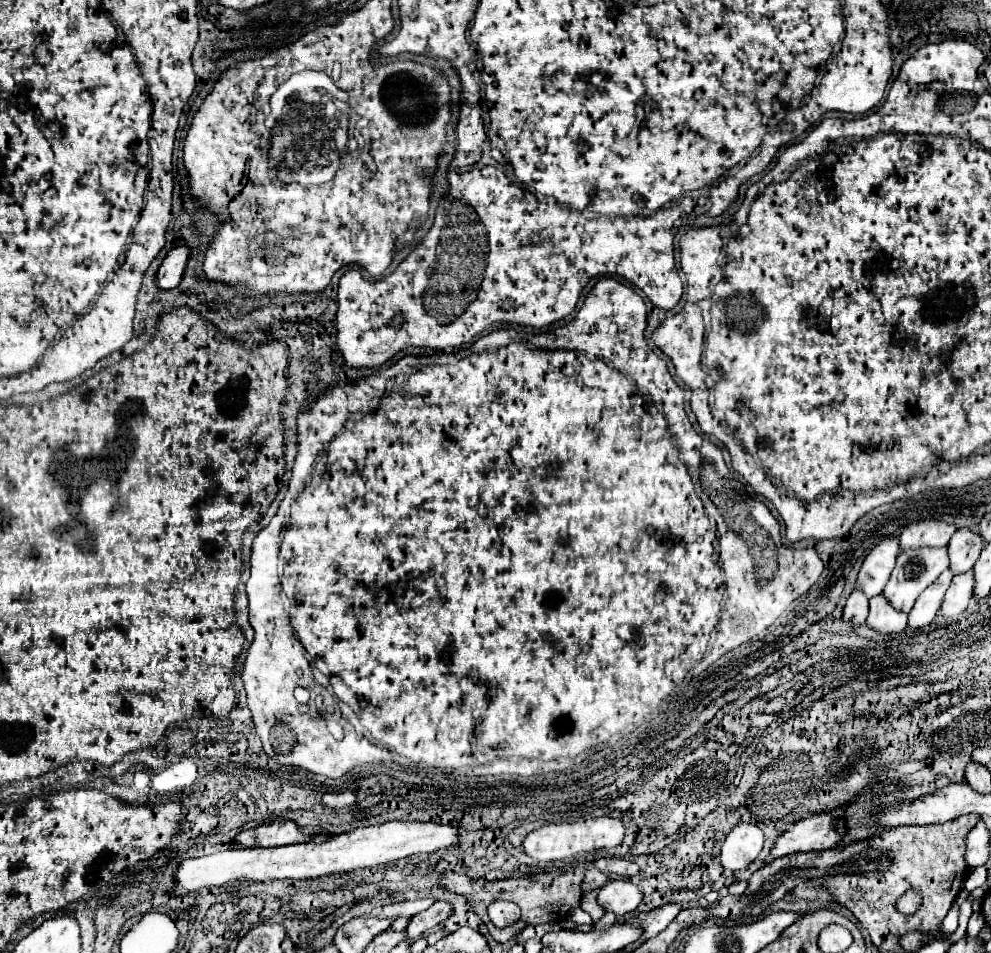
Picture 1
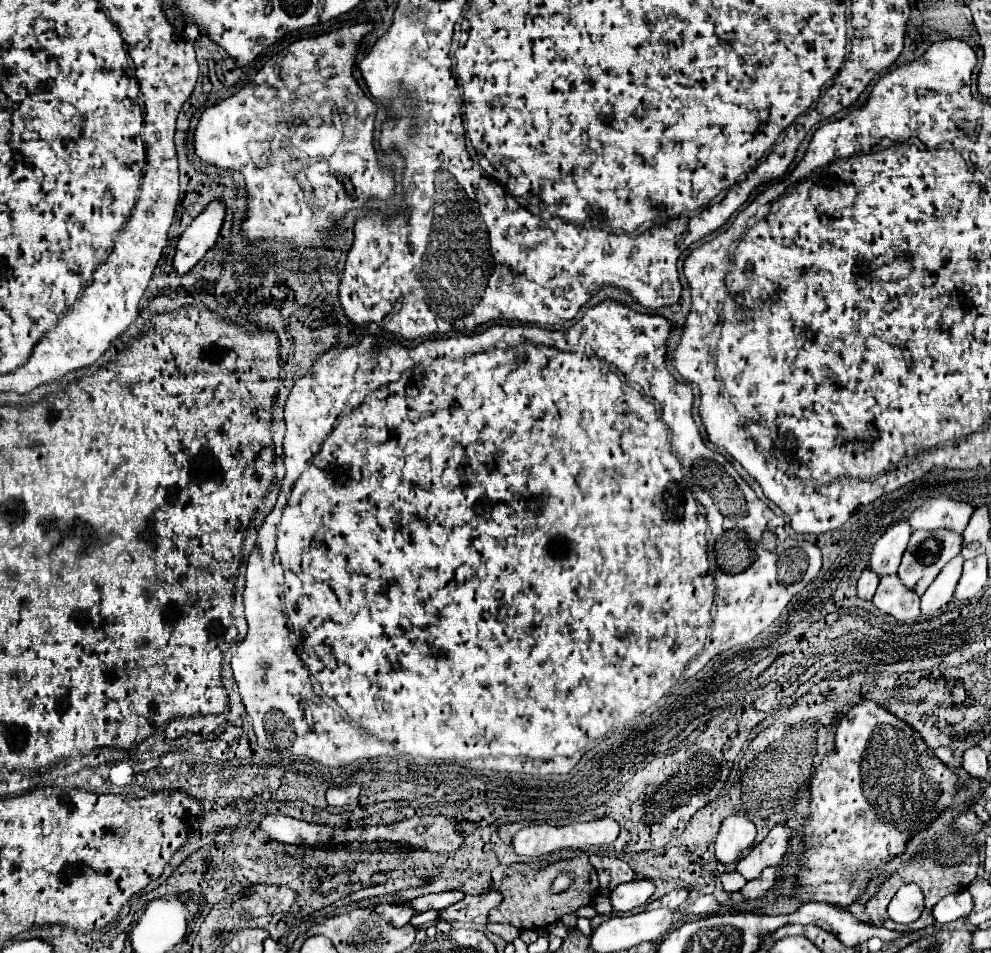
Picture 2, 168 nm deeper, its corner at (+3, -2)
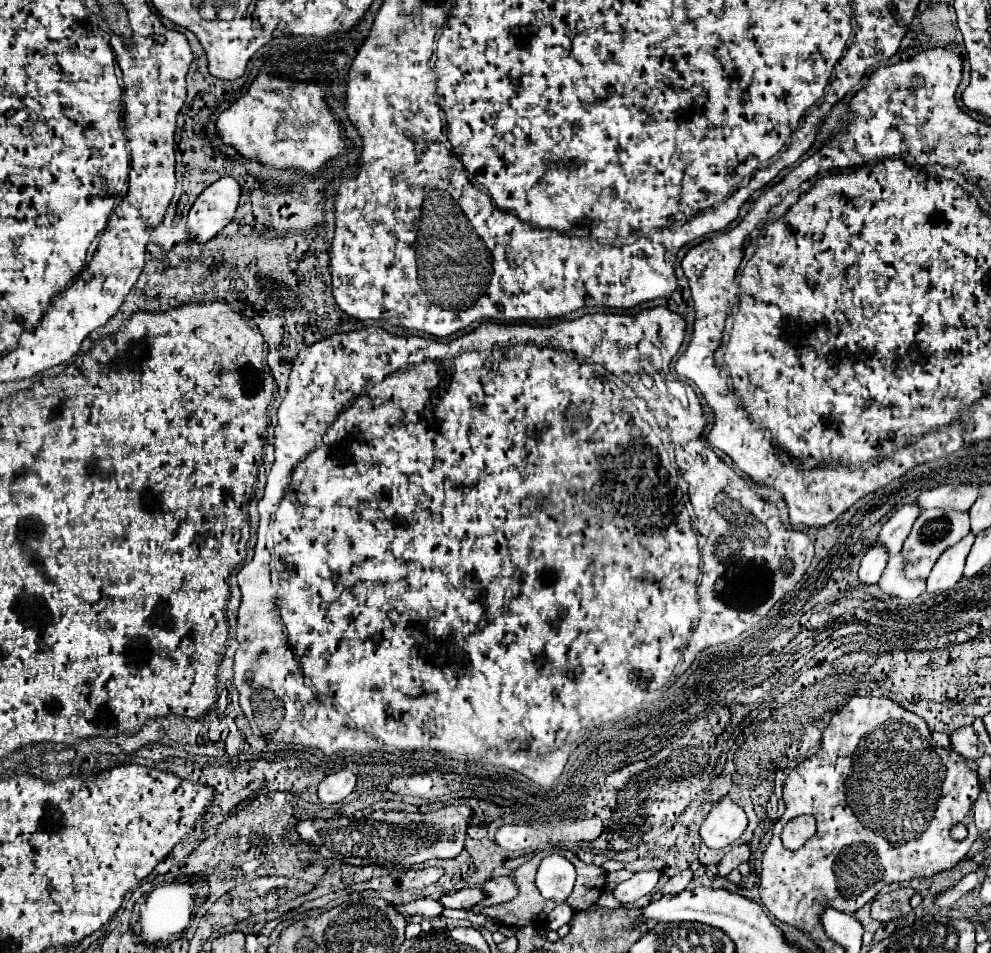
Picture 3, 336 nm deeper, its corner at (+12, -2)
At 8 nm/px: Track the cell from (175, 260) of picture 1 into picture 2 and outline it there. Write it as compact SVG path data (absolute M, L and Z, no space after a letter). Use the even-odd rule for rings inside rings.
M213 202L181 234L173 256L173 270L177 276L187 274L205 256L205 252L213 248L223 218L225 218L225 206L221 202Z

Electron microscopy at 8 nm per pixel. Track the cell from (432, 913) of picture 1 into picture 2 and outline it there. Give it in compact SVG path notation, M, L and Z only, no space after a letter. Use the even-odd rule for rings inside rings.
M485 892L481 896L465 896L461 902L451 904L439 910L441 920L457 920L457 922L473 922L473 924L487 924L487 914L495 908L503 898L497 892Z

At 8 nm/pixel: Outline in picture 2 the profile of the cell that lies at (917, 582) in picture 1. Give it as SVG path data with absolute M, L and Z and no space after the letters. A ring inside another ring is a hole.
M949 530L913 532L897 572L899 580L921 596L943 566L961 552L961 538L961 534Z

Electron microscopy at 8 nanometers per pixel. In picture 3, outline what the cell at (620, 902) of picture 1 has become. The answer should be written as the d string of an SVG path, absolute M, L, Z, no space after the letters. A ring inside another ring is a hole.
M646 870L646 872L636 872L630 880L620 882L614 890L614 896L624 904L630 906L634 904L638 898L650 894L654 890L654 886L658 884L660 872L658 870Z

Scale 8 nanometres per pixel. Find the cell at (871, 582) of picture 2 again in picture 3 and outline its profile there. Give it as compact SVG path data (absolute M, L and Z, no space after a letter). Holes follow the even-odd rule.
M874 544L866 556L862 558L860 570L858 570L858 578L862 584L876 584L888 564L888 550L882 548L882 544Z

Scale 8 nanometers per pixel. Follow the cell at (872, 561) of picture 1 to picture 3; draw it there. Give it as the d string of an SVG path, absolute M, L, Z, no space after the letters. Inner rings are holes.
M910 502L906 506L902 506L884 526L880 532L880 542L888 548L890 556L898 554L902 550L904 540L908 538L908 532L912 530L912 524L916 522L916 518L920 516L920 506L918 502Z

